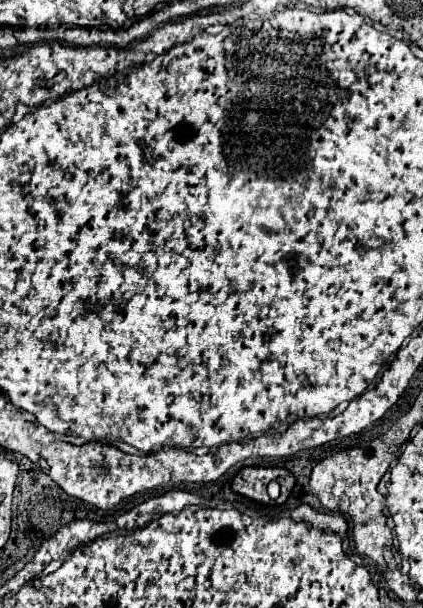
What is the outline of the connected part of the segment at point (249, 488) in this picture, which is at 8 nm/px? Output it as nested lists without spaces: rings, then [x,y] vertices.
[[[245,468],[233,478],[231,486],[235,492],[239,492],[247,498],[267,504],[269,502],[267,484],[273,480],[277,480],[281,484],[281,502],[285,502],[295,484],[295,478],[283,468]]]

